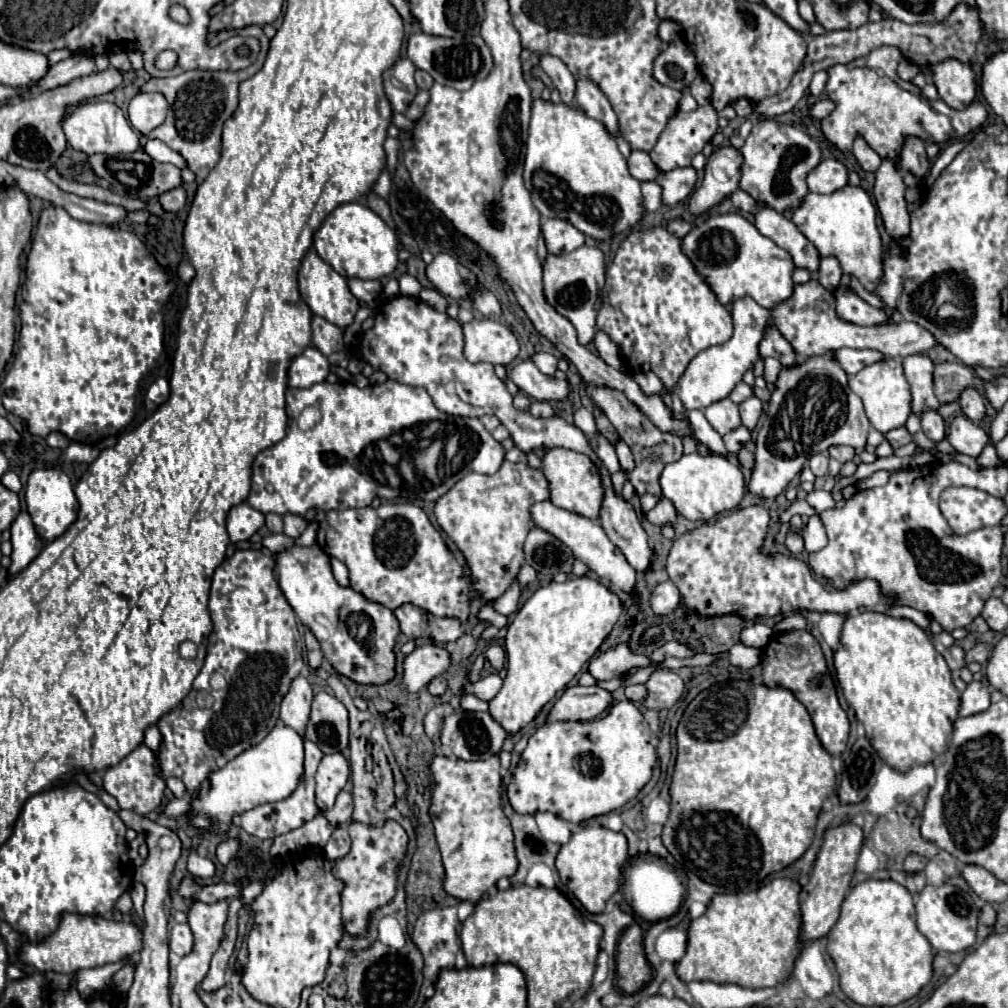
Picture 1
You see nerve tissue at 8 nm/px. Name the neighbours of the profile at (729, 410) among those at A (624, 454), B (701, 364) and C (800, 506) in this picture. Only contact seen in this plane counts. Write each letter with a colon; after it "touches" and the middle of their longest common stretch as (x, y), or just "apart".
A: apart
B: touches (716, 400)
C: apart

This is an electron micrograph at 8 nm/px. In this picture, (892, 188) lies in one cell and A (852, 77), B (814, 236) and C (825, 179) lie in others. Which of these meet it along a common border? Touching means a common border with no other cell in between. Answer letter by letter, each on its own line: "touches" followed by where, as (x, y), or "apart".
A: touches (892, 162)
B: touches (874, 204)
C: apart

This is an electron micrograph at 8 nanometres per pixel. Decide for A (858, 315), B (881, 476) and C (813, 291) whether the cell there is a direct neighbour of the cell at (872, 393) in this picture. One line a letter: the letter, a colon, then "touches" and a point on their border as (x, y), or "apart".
A: apart
B: apart
C: touches (892, 357)

